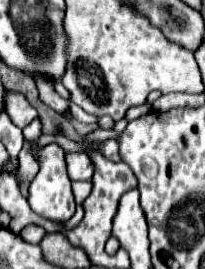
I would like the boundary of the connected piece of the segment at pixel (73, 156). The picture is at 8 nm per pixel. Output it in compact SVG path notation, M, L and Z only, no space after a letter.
M66 153L66 163L72 181L92 181L94 163L88 153Z

